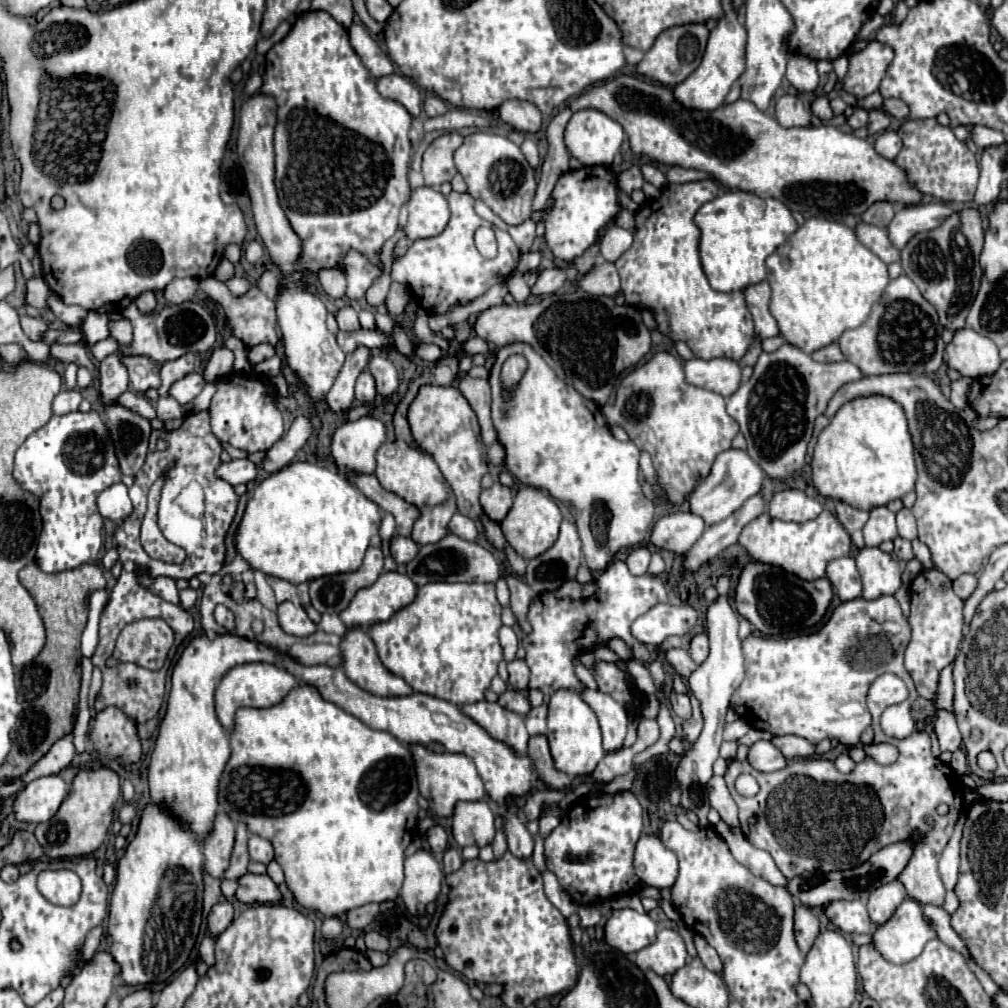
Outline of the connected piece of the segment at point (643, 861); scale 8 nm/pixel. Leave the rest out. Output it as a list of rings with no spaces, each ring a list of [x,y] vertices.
[[[642,835],[634,853],[636,875],[650,887],[672,889],[678,877],[676,855],[654,835]]]

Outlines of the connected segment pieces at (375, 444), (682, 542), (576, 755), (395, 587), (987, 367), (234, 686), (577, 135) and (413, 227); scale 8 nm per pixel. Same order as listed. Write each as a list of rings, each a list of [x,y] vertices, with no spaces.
[[[360,417],[346,421],[336,429],[332,437],[332,457],[338,463],[338,471],[372,473],[376,469],[376,453],[382,443],[388,441],[386,425],[376,417]]]
[[[676,511],[660,517],[650,535],[650,543],[658,549],[668,549],[676,555],[684,555],[704,533],[706,525],[698,515],[690,511]]]
[[[558,689],[548,703],[548,741],[554,757],[556,769],[576,775],[590,775],[600,759],[604,757],[602,749],[602,733],[594,711],[584,703],[584,699],[570,689]]]
[[[384,571],[374,585],[364,587],[362,591],[356,593],[352,603],[340,613],[340,619],[346,625],[364,625],[364,627],[378,621],[386,621],[402,607],[408,607],[416,599],[416,593],[418,593],[418,585],[404,571]]]
[[[964,327],[954,333],[952,343],[946,347],[946,363],[964,377],[976,379],[994,375],[1002,359],[998,355],[998,347],[990,339]]]
[[[242,663],[232,667],[220,681],[218,689],[216,689],[216,715],[218,721],[222,723],[222,727],[226,729],[228,735],[232,735],[234,731],[234,715],[236,709],[240,707],[272,707],[276,703],[282,701],[282,697],[294,689],[298,685],[296,677],[288,671],[280,671],[276,669],[276,665],[272,663]]]
[[[598,109],[576,111],[572,115],[572,119],[568,121],[568,127],[566,127],[566,133],[564,133],[564,143],[566,143],[568,151],[572,153],[572,157],[576,157],[586,167],[592,167],[592,165],[610,167],[616,153],[622,147],[622,141],[624,141],[622,125],[616,119],[610,119],[606,113],[602,113]]]
[[[418,187],[412,191],[408,207],[408,223],[404,233],[410,241],[440,235],[450,219],[446,197],[432,187]]]

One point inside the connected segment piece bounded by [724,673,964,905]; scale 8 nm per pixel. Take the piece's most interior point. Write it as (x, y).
(812, 817)

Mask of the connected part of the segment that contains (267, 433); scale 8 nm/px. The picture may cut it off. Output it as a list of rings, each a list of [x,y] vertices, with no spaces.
[[[236,373],[226,379],[220,379],[216,383],[216,393],[212,397],[210,417],[212,417],[212,433],[220,441],[246,453],[270,449],[284,433],[282,413],[276,407],[276,395],[272,393],[270,385],[258,377],[246,377]]]

